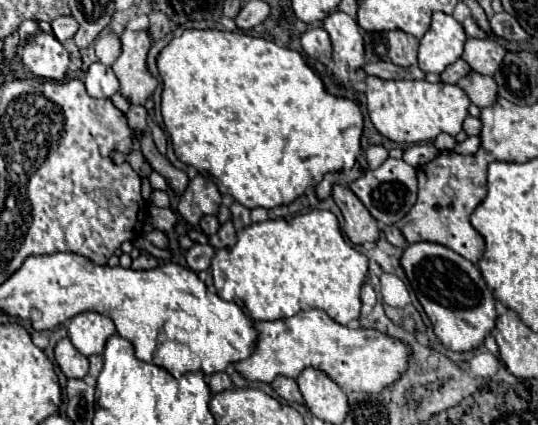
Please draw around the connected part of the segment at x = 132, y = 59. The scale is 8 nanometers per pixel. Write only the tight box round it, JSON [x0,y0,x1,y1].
[113,30,157,104]

